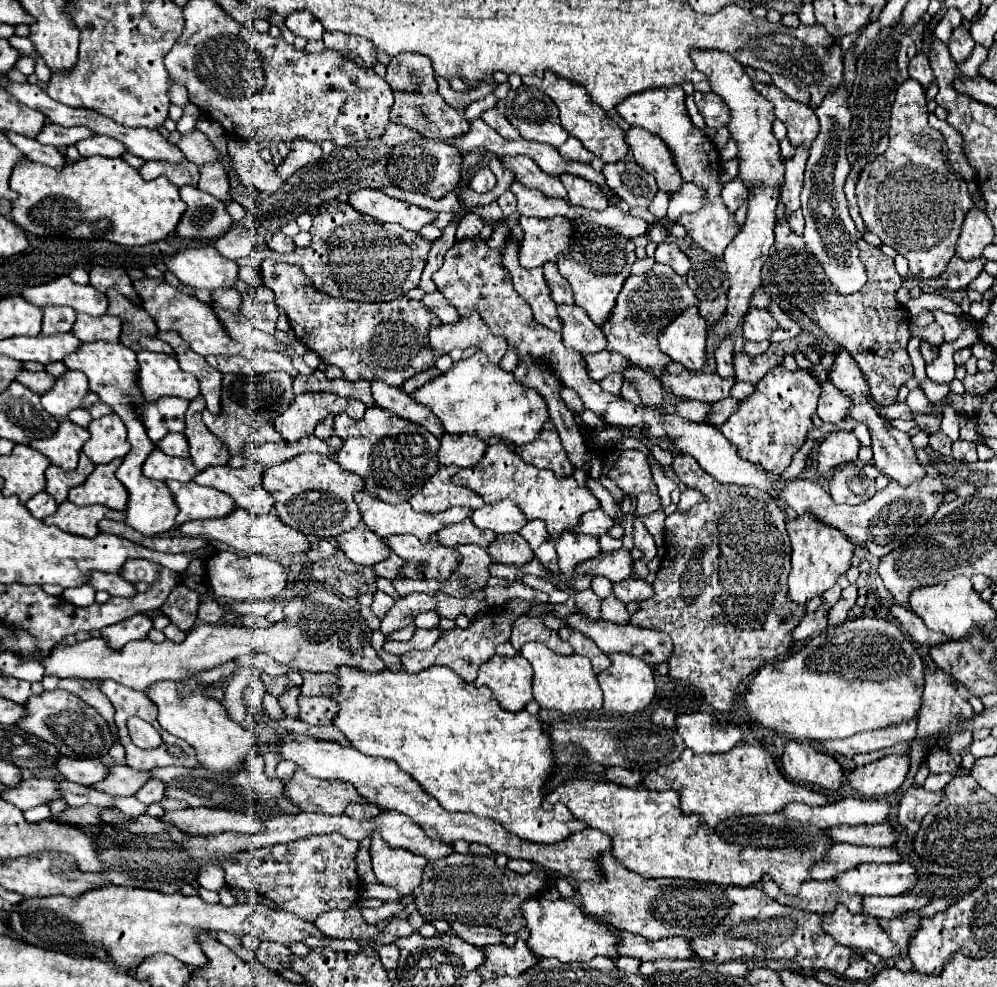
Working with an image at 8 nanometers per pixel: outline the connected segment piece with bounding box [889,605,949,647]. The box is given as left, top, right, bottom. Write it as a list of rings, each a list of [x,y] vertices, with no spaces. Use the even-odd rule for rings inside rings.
[[[893,605],[893,607],[889,607],[889,611],[895,617],[895,621],[901,625],[901,629],[915,643],[921,643],[921,647],[935,647],[935,645],[941,645],[941,643],[947,643],[949,641],[949,639],[945,639],[945,635],[927,629],[925,623],[911,609],[901,607],[901,605]]]

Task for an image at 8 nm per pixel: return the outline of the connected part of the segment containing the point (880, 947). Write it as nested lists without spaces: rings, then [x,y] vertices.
[[[843,905],[825,915],[823,929],[829,931],[829,935],[839,945],[849,945],[861,953],[873,951],[883,959],[899,955],[897,945],[879,927],[877,919],[873,919],[871,915],[853,915]]]

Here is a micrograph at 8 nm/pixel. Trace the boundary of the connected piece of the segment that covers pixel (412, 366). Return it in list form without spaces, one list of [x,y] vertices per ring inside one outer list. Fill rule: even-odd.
[[[265,259],[261,271],[263,271],[263,285],[275,293],[275,305],[285,309],[291,329],[295,331],[295,337],[299,337],[299,341],[305,347],[317,351],[325,365],[337,365],[347,381],[381,379],[391,387],[401,387],[401,383],[405,383],[413,375],[435,367],[435,361],[441,357],[439,351],[433,351],[429,347],[429,331],[433,327],[439,327],[441,321],[421,301],[413,301],[403,295],[391,303],[357,303],[317,291],[297,265],[273,263],[271,259]]]

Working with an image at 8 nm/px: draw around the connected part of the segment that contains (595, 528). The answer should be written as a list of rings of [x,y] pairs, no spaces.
[[[595,509],[595,511],[587,511],[587,513],[581,517],[581,523],[579,523],[577,531],[583,533],[583,535],[601,537],[601,535],[605,535],[613,525],[615,525],[615,521],[609,519],[609,515],[605,515],[601,509]]]

